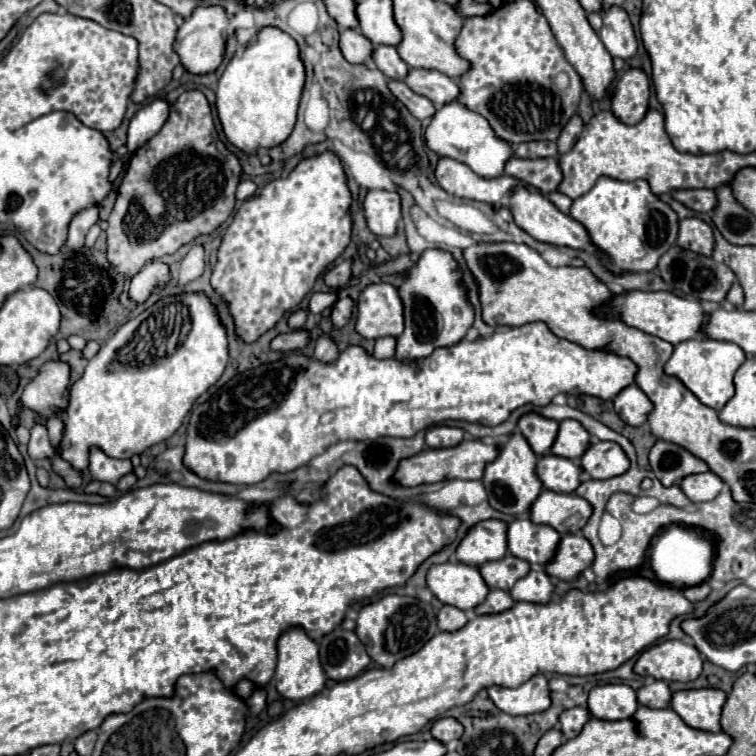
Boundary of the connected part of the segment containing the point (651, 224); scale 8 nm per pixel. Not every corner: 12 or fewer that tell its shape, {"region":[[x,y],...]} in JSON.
{"region":[[599,178],[573,200],[617,276],[657,268],[677,214],[645,180]]}

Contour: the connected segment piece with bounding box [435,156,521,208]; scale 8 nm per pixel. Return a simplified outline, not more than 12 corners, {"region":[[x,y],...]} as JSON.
{"region":[[445,156],[435,180],[451,196],[499,208],[521,182],[507,174],[481,178],[467,164]]}

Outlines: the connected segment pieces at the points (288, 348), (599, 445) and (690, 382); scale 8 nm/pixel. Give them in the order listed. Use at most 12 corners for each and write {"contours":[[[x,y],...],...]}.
{"contours":[[[293,330],[271,340],[275,352],[303,350],[311,342],[309,330]],[[593,442],[581,468],[595,480],[619,476],[629,460],[615,442]],[[693,338],[675,346],[665,374],[705,406],[735,394],[745,352],[733,342]]]}

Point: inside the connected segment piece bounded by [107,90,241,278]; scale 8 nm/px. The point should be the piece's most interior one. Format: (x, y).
(180, 185)

